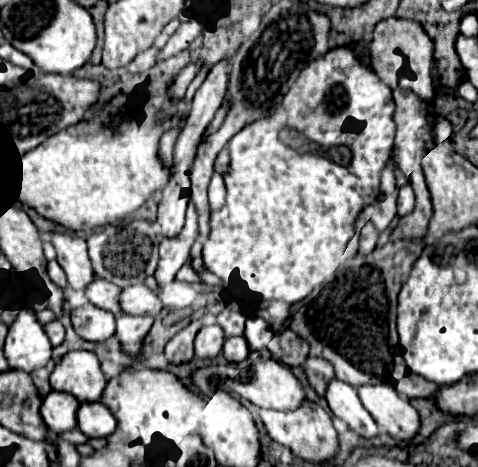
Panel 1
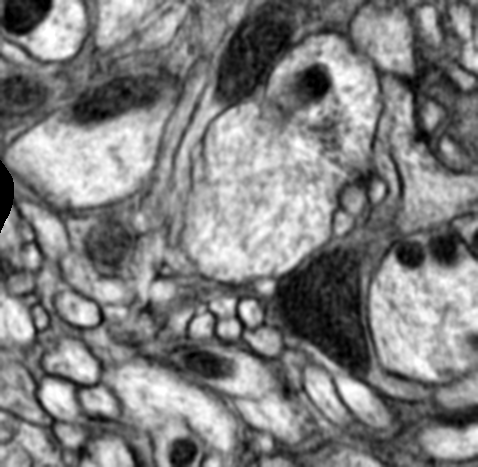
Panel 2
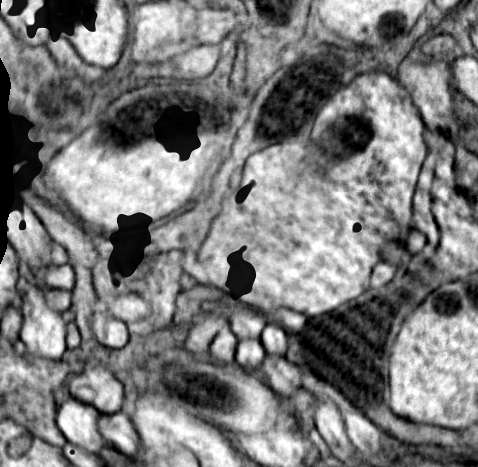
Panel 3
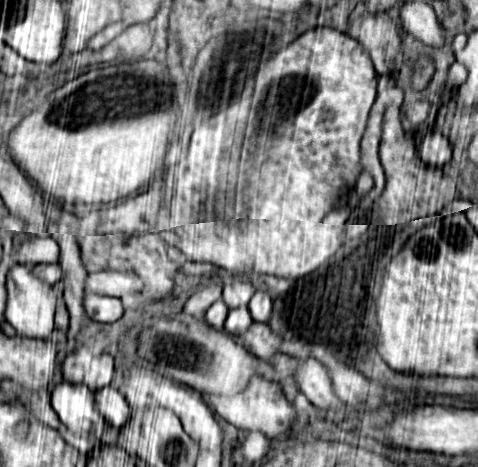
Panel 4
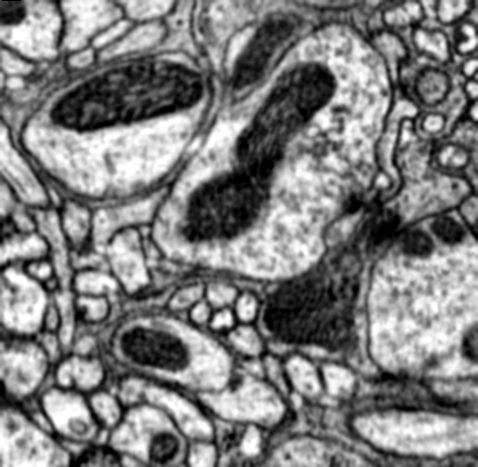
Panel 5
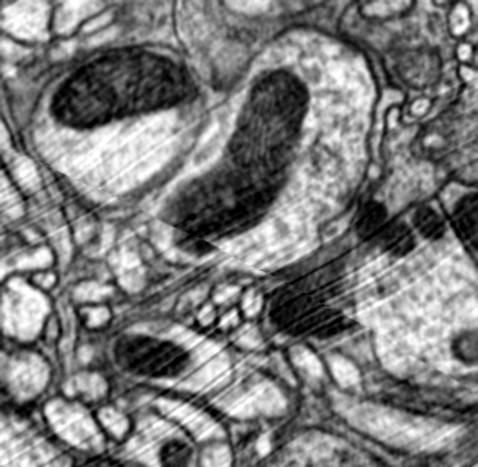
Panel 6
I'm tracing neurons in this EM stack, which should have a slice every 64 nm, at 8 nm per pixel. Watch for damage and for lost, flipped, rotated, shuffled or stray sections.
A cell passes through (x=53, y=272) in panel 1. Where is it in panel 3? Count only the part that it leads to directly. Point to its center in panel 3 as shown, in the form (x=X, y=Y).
(x=58, y=277)

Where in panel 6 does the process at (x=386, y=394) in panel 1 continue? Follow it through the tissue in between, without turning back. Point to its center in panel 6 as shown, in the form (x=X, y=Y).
(x=344, y=371)

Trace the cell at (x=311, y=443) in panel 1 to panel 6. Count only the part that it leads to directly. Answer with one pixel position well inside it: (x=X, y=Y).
(x=250, y=396)

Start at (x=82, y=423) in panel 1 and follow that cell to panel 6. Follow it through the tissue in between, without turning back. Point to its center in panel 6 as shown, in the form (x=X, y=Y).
(x=118, y=426)

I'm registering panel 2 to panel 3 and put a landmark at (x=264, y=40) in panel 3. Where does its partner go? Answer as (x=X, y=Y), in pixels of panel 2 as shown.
(x=212, y=2)

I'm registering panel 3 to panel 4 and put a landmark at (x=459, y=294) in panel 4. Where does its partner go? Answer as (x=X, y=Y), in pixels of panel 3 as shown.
(x=470, y=348)

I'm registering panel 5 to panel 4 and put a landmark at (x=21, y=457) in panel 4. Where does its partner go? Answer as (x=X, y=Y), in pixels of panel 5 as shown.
(x=10, y=460)

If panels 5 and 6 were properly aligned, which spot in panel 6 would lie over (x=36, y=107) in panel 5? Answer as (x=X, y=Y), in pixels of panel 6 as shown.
(x=33, y=101)

